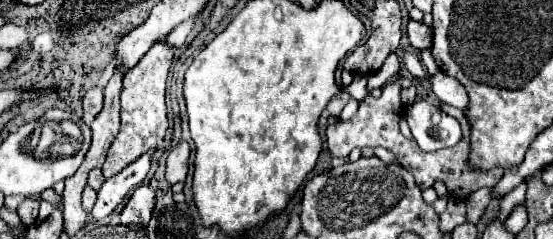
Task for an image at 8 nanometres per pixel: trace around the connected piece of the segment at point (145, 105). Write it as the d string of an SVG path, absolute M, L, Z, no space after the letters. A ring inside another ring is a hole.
M158 40L134 68L128 68L124 74L124 90L122 90L122 108L120 108L120 118L122 118L122 128L112 142L106 162L102 166L104 178L110 178L124 170L128 164L132 164L138 156L142 156L148 150L154 150L158 142L164 140L166 130L168 130L168 116L166 116L166 78L168 70L174 58L174 48L166 44L166 40Z

